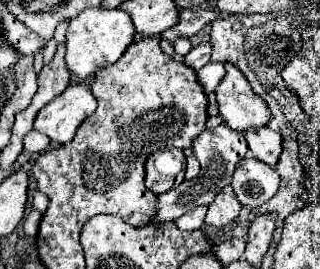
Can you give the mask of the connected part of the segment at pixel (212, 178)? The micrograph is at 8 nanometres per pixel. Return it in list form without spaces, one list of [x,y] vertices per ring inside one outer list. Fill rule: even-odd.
[[[222,121],[218,127],[214,129],[204,129],[196,139],[194,139],[194,145],[192,145],[192,151],[196,155],[196,159],[200,161],[200,173],[196,179],[190,179],[190,181],[184,181],[180,183],[176,189],[170,189],[166,193],[162,193],[158,197],[158,215],[152,223],[160,223],[160,221],[176,221],[180,215],[184,215],[186,211],[198,207],[198,205],[210,205],[212,199],[218,195],[218,191],[226,185],[230,185],[230,179],[232,179],[232,173],[238,165],[238,161],[246,155],[248,151],[248,145],[246,145],[246,139],[244,139],[244,133],[240,131],[234,131],[230,127],[226,127],[226,123]]]

